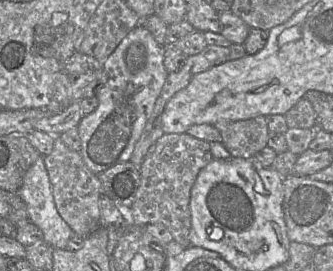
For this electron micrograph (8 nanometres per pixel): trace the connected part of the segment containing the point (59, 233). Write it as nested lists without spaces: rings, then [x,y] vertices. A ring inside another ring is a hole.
[[[44,156],[26,171],[16,193],[26,205],[29,221],[42,231],[44,241],[54,249],[66,250],[68,240],[77,234],[56,209]]]

